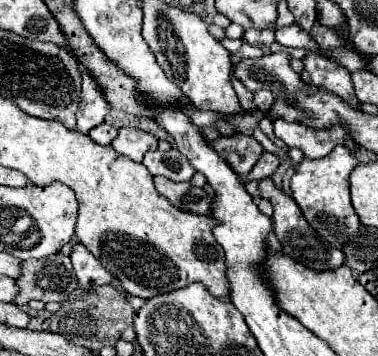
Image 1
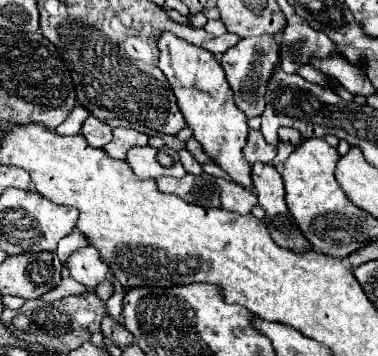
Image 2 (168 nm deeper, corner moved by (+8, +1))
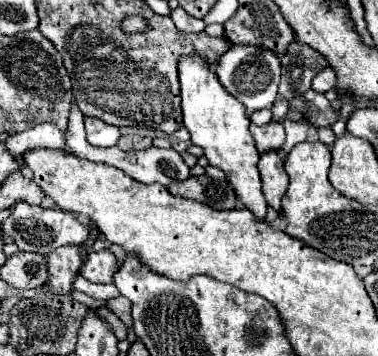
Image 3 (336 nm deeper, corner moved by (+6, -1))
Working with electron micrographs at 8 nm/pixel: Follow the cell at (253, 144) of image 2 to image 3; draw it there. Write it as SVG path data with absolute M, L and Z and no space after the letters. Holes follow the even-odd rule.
M268 122L264 126L250 124L250 132L252 132L260 152L278 150L284 144L284 126L282 126L282 122Z

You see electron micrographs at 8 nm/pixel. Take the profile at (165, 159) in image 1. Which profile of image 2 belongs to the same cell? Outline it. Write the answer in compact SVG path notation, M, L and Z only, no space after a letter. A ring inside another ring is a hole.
M134 146L130 148L126 162L132 166L134 174L140 180L146 178L160 178L160 176L174 176L174 178L182 178L186 172L182 168L182 162L178 160L178 154L170 148L164 148L164 152L172 158L172 166L162 166L158 162L158 148L152 146Z

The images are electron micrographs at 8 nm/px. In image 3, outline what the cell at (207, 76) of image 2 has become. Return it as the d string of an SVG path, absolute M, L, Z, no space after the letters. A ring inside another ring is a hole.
M184 56L178 64L180 72L180 90L182 90L182 116L184 126L190 132L192 144L204 150L210 166L220 168L226 174L226 180L232 184L236 198L244 208L254 214L254 220L264 222L266 216L266 200L260 188L260 172L258 172L258 158L260 152L256 150L254 138L248 130L250 118L246 116L244 106L230 94L226 94L224 86L218 82L216 74L202 64L202 60L194 56Z

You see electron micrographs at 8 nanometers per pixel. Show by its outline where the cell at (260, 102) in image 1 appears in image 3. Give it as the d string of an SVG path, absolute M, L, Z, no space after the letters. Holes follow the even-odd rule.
M230 46L216 64L216 76L226 88L226 92L240 100L246 106L246 112L252 114L274 104L281 79L281 63L274 52L262 46Z

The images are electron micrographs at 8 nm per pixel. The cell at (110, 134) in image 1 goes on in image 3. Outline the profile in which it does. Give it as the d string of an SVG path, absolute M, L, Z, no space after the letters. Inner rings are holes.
M84 118L84 126L88 142L94 146L114 146L120 138L120 130L100 118Z

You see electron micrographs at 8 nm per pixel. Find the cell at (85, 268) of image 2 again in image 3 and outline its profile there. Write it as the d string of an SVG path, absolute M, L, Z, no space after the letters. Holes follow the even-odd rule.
M100 250L88 254L86 262L80 268L80 274L96 284L110 284L116 270L118 270L116 256L110 250Z

